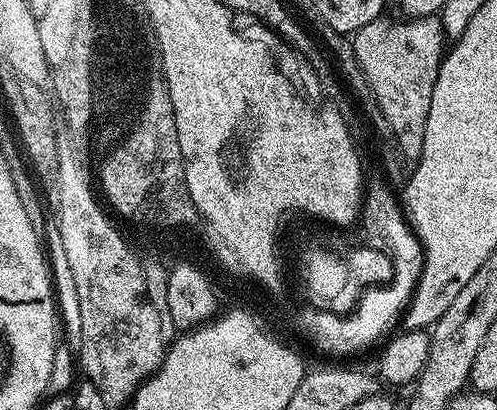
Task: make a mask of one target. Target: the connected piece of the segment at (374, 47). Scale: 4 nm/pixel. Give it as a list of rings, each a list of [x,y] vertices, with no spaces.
[[[437,16],[406,19],[401,22],[403,25],[386,20],[368,23],[353,34],[354,57],[374,92],[374,101],[386,120],[385,128],[398,133],[407,153],[420,153],[424,147],[424,123],[428,123],[432,87],[436,87],[448,38]]]

